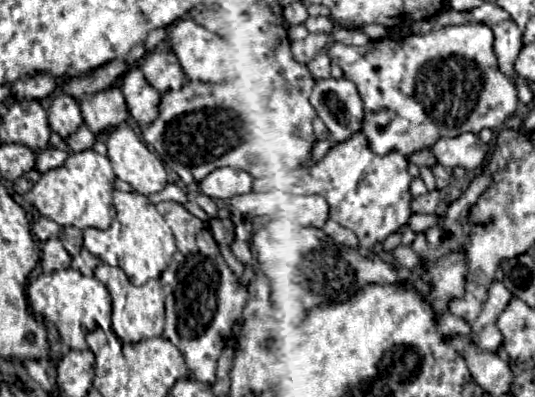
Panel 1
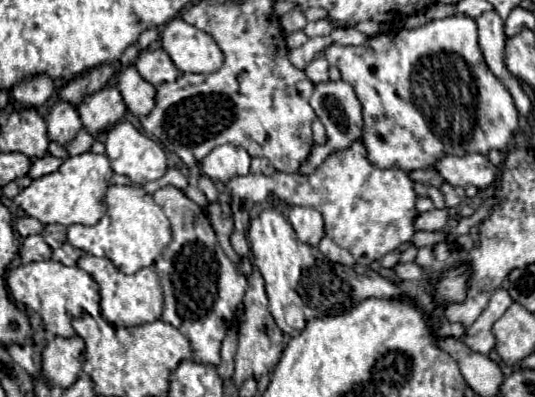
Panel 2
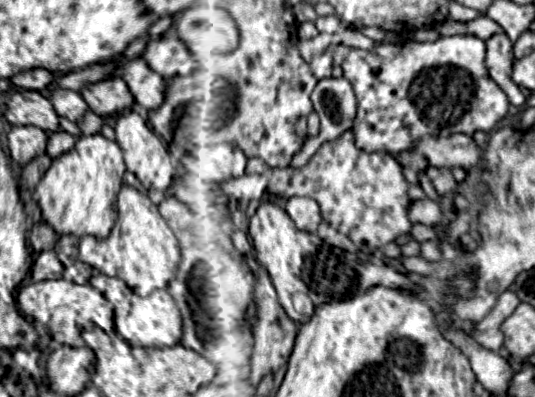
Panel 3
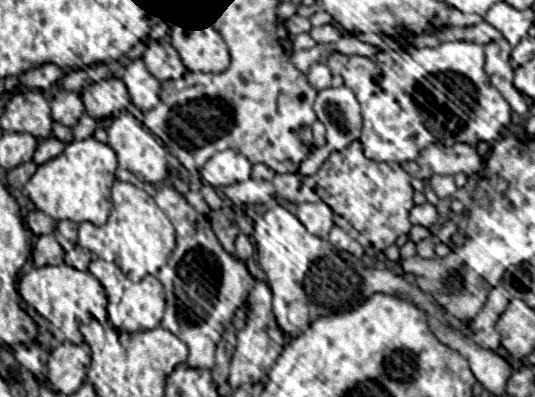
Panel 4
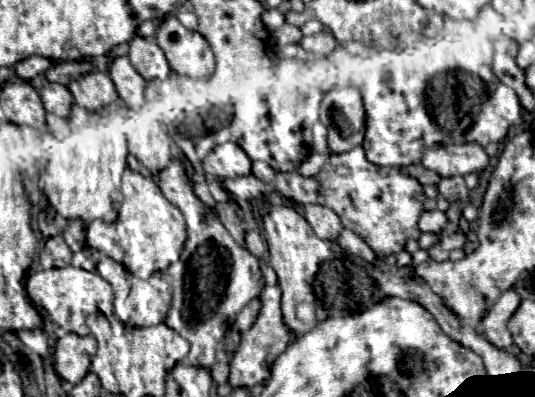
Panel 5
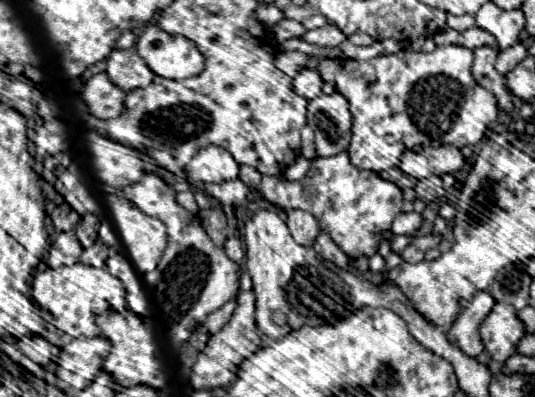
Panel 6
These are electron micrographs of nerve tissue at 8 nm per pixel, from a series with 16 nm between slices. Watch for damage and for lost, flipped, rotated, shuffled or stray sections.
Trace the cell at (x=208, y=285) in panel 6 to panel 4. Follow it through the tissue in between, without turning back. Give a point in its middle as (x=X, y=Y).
(x=204, y=286)

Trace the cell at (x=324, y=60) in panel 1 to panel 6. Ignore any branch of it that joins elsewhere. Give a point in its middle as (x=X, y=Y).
(x=309, y=84)

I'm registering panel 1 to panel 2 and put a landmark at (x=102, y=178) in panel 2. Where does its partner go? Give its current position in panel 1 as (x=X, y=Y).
(x=107, y=181)

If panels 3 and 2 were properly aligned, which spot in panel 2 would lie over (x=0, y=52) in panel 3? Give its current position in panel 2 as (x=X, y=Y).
(x=7, y=53)

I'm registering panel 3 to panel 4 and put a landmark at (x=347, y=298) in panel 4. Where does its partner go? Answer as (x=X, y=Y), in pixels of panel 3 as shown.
(x=346, y=289)

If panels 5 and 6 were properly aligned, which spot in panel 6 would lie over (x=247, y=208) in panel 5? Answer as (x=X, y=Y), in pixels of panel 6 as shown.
(x=231, y=214)

